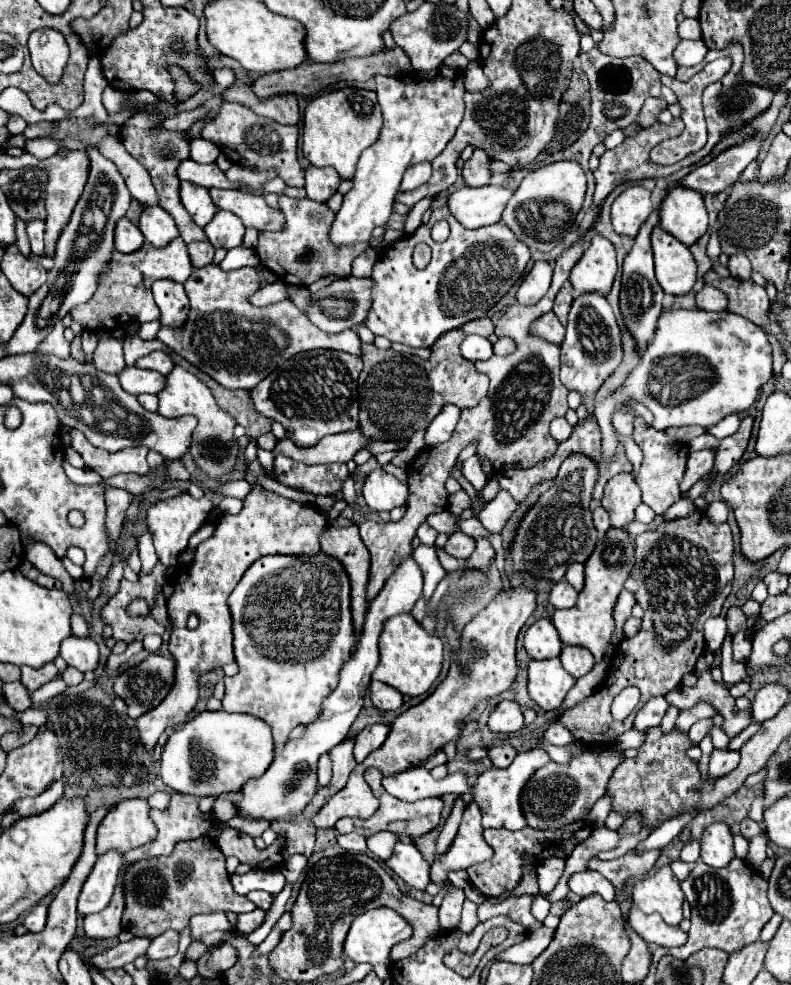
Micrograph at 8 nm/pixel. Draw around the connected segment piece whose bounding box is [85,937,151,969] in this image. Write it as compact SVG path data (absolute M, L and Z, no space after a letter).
M135 937L127 943L119 943L113 949L101 951L85 959L87 967L97 967L97 969L111 969L111 967L123 967L125 963L133 963L139 955L145 955L151 939L145 937Z

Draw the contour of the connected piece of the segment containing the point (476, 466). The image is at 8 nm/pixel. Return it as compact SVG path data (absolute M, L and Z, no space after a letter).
M473 455L471 459L467 459L465 463L463 463L463 475L465 475L465 479L477 489L477 491L481 491L483 487L485 487L485 483L489 481L489 477L485 475L485 471L483 471L483 467L481 467L481 461L479 461L479 457L477 455Z

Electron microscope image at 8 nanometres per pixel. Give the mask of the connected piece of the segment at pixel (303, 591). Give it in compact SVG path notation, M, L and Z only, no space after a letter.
M323 551L301 557L261 557L245 571L229 595L229 613L233 617L233 649L239 673L225 677L223 709L263 719L273 731L273 741L287 743L289 733L297 725L311 723L319 715L323 699L335 689L339 669L351 657L351 649L357 643L351 621L349 577L337 557L329 557Z

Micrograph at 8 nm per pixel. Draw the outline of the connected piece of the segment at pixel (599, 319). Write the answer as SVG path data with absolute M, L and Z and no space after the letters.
M585 293L577 297L569 311L565 341L561 343L561 383L569 391L577 391L581 395L581 403L587 407L589 415L593 415L595 393L601 389L605 379L615 373L621 359L621 329L607 299L599 293Z

